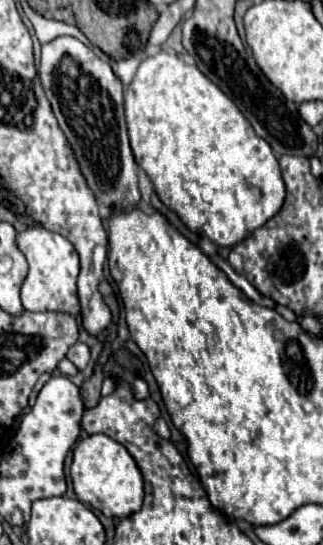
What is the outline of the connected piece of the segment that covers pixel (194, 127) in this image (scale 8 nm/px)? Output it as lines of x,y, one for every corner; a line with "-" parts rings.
164,50
156,52
154,56
148,56
140,62
138,72
134,76
134,80
130,82
126,94
124,94
124,108
126,108
126,122
128,122
128,134
130,134
130,146
136,158
136,164
148,174
148,178
152,180
152,186
156,190
156,194
160,196
160,200
174,210
180,220
186,224
188,230
198,232
200,236
216,242
218,246
234,246
242,240
246,240
256,228
264,226
266,220
270,220
284,204
284,196
286,196
286,188
284,188
284,180
282,180
282,172
278,166
278,160
272,152
272,148
268,146
266,140
260,140
254,132
254,128
248,124
248,120
244,118
244,114
236,108
236,104
214,84
210,82
196,66
190,66
184,62
184,58
180,54
168,54

